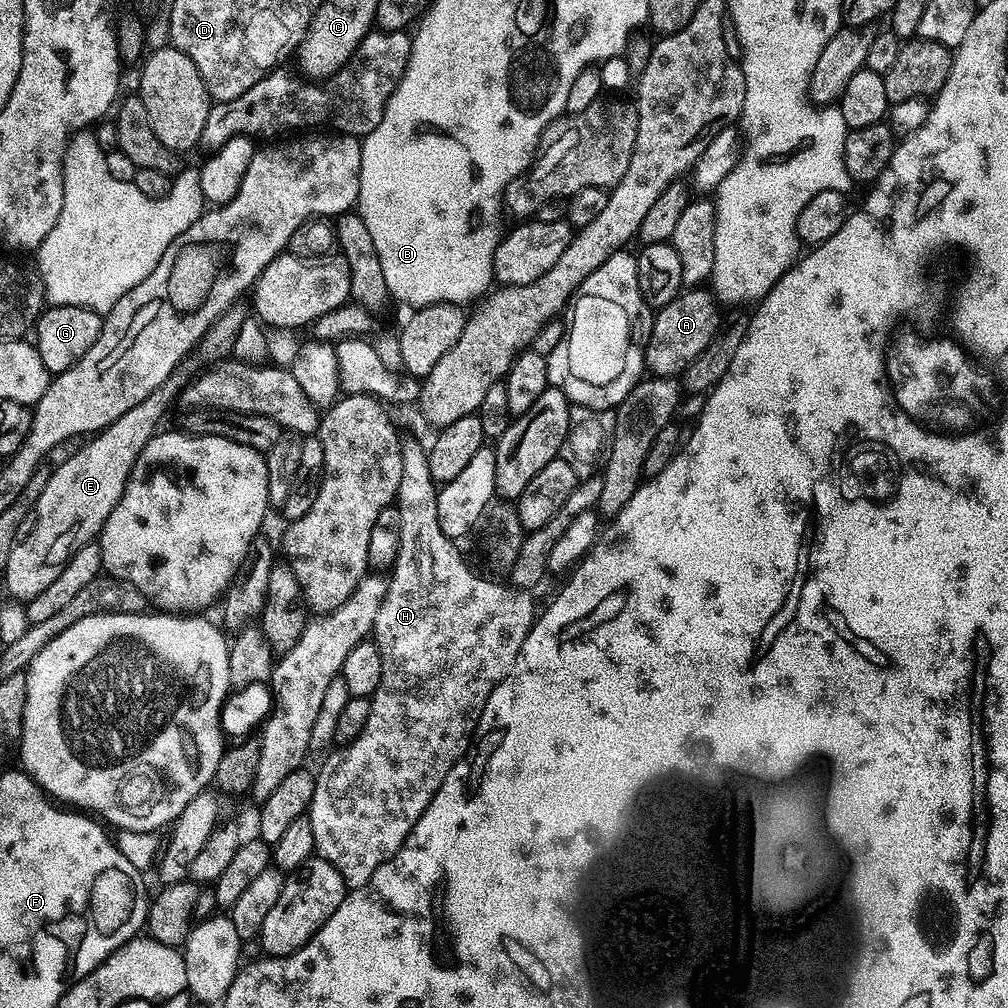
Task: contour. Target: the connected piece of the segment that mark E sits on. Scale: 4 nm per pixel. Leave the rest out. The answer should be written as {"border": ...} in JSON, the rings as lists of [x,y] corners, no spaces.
{"border":[[[180,370],[173,372],[161,388],[156,388],[146,398],[142,398],[142,402],[138,402],[130,410],[126,410],[126,414],[122,414],[122,418],[118,418],[109,428],[103,428],[101,432],[95,433],[89,439],[92,441],[85,448],[78,449],[73,456],[66,457],[60,465],[52,468],[50,482],[46,482],[46,490],[42,490],[38,502],[34,506],[32,529],[29,532],[27,529],[23,533],[22,539],[12,547],[10,558],[2,570],[9,597],[23,602],[38,598],[38,594],[42,594],[42,590],[46,590],[46,586],[50,586],[50,582],[54,582],[54,578],[58,578],[58,574],[62,574],[69,558],[79,548],[93,543],[99,537],[100,531],[104,529],[106,518],[110,518],[114,506],[118,506],[118,502],[122,498],[124,487],[130,478],[138,454],[142,454],[146,442],[150,442],[150,438],[156,435],[158,431],[156,423],[163,418],[164,411],[171,406],[172,400],[174,404],[179,397],[186,383],[186,376],[183,376],[182,373],[183,371]]]}

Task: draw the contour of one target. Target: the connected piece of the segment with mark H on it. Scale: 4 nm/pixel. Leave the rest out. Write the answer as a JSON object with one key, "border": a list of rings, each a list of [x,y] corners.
{"border":[[[405,439],[401,443],[400,449],[402,450],[402,482],[396,491],[394,506],[400,511],[402,534],[400,535],[396,565],[390,569],[390,575],[387,577],[386,598],[378,610],[378,618],[372,627],[372,636],[378,646],[378,654],[382,658],[382,682],[378,682],[378,690],[370,698],[371,712],[366,719],[365,728],[361,730],[352,744],[347,745],[347,747],[337,747],[334,750],[337,752],[329,751],[327,753],[329,756],[325,758],[320,772],[315,773],[314,798],[306,813],[310,826],[314,830],[316,852],[335,866],[338,874],[342,874],[344,883],[349,889],[360,888],[366,882],[370,882],[374,870],[385,864],[402,847],[405,838],[410,834],[410,830],[418,822],[418,818],[422,818],[426,806],[430,806],[430,802],[442,786],[446,774],[450,774],[452,767],[468,751],[476,734],[476,723],[480,720],[482,710],[486,706],[486,698],[490,698],[494,686],[498,682],[502,682],[502,678],[506,678],[506,674],[514,666],[522,642],[538,615],[538,607],[536,608],[535,602],[532,601],[533,593],[531,591],[513,588],[507,583],[504,583],[505,585],[491,584],[486,577],[479,576],[478,573],[468,569],[467,562],[460,557],[460,552],[456,549],[458,547],[457,541],[452,540],[446,534],[442,534],[442,526],[438,526],[438,502],[436,501],[438,485],[435,480],[430,478],[430,462],[425,445],[423,443],[420,445],[416,440]]]}

